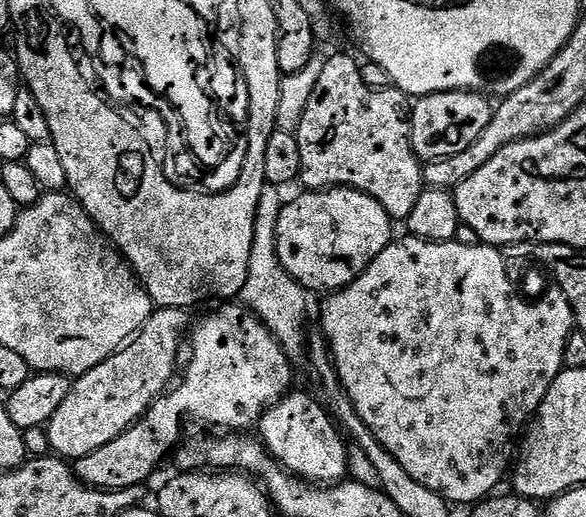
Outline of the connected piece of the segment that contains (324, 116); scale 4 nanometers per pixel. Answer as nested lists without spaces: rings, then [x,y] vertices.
[[[334,54],[323,61],[320,80],[316,80],[312,100],[308,100],[308,108],[304,108],[304,120],[298,125],[300,182],[310,192],[336,186],[359,190],[376,199],[390,213],[391,219],[404,220],[424,189],[423,163],[414,155],[410,143],[411,99],[397,88],[389,89],[373,90],[362,79],[362,70],[350,54]]]

